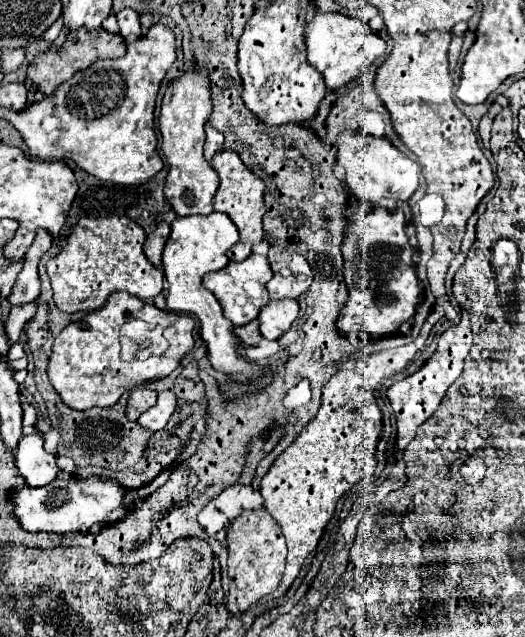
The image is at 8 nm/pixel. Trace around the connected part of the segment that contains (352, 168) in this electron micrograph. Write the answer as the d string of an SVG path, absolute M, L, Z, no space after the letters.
M344 130L338 136L336 162L346 170L346 184L364 202L374 202L388 210L396 210L398 200L408 200L418 188L420 166L404 156L386 136L366 136L362 132Z

